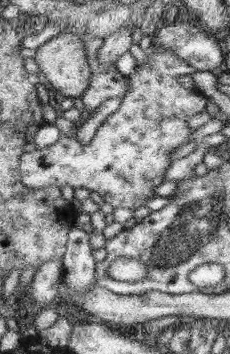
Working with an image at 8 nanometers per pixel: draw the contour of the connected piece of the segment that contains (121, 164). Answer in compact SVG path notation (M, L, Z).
M151 45L151 47L145 50L145 60L147 60L147 63L145 63L145 65L141 67L137 66L135 72L129 74L130 87L122 98L119 109L117 109L115 113L107 116L101 126L97 128L95 136L92 138L89 145L81 145L81 143L79 143L79 141L75 139L76 136L65 136L64 134L61 134L54 145L46 148L41 148L39 150L36 149L30 152L25 152L20 156L19 168L21 169L22 183L25 186L35 189L46 188L47 186L56 186L57 188L61 188L62 186L71 186L71 188L73 189L87 188L87 190L98 192L101 196L103 196L106 204L111 204L114 209L129 208L131 209L131 211L136 211L137 208L139 208L140 206L144 206L145 201L148 198L157 196L153 193L153 190L156 186L159 186L159 184L161 184L161 182L163 182L165 178L165 170L167 170L167 167L172 163L170 159L171 153L173 153L177 147L189 142L189 136L195 131L193 129L190 129L187 125L187 117L194 114L199 114L199 112L205 112L205 107L207 106L207 104L209 104L209 102L212 102L213 100L210 96L207 96L205 93L201 93L197 89L189 89L183 87L181 83L177 81L176 77L186 74L195 75L195 72L197 72L197 70L194 70L194 68L188 66L188 64L183 62L183 60L177 58L177 55L172 50L165 50L164 48L157 48L156 46Z

